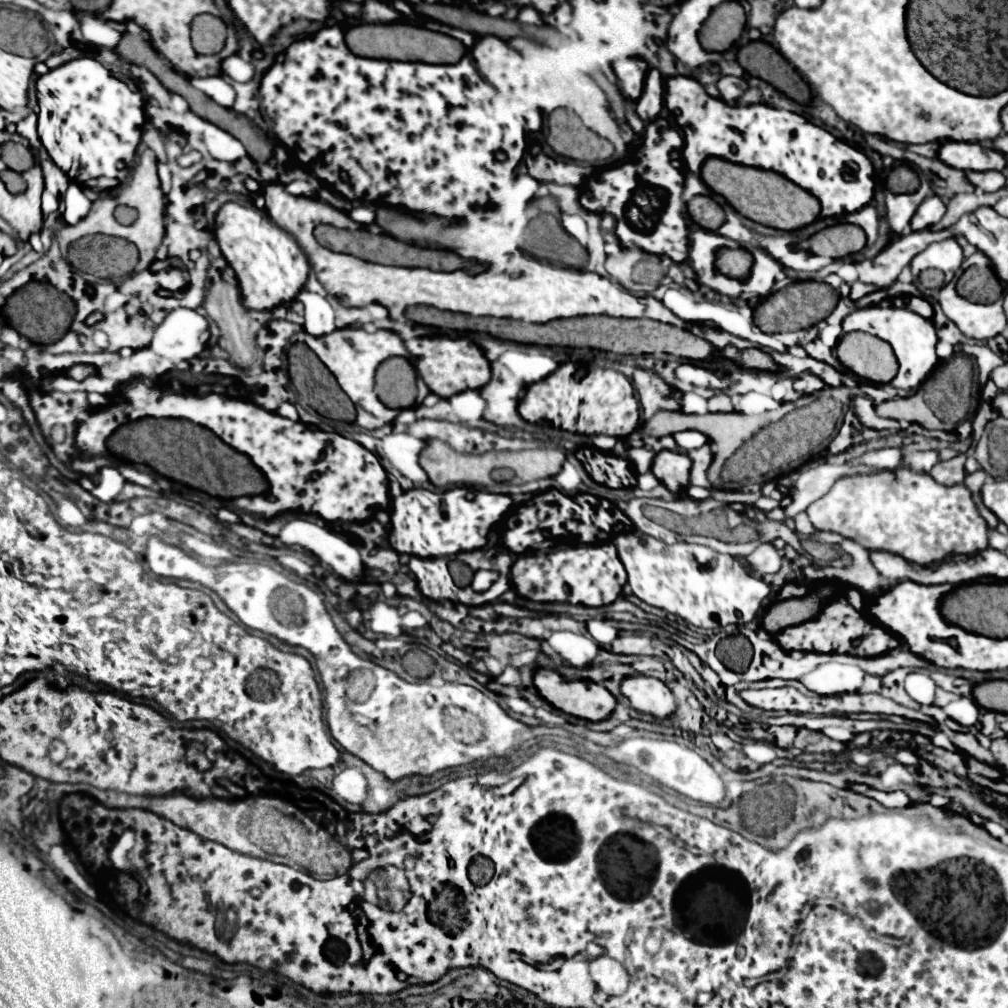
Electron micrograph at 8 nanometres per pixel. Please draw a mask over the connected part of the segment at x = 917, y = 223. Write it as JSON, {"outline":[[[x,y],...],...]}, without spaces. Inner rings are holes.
{"outline":[[[929,196],[923,200],[923,204],[917,208],[915,216],[911,218],[911,230],[927,230],[933,224],[937,224],[945,214],[945,202],[939,196]]]}

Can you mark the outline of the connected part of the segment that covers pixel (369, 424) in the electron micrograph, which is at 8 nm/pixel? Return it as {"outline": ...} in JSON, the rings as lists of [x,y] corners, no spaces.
{"outline":[[[341,328],[335,330],[331,334],[325,336],[311,336],[307,332],[297,332],[293,336],[295,342],[305,342],[317,356],[319,360],[329,368],[329,372],[335,376],[337,384],[341,386],[341,390],[351,398],[351,402],[357,408],[357,420],[355,424],[365,428],[365,430],[375,430],[381,428],[385,424],[391,424],[399,410],[391,410],[387,406],[383,406],[375,394],[375,370],[377,366],[391,358],[391,356],[409,356],[409,352],[405,350],[401,338],[389,330],[375,330],[375,332],[367,332],[363,328]]]}

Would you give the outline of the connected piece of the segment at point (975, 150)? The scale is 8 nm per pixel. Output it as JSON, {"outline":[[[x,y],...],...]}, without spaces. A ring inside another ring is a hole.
{"outline":[[[979,142],[941,144],[939,158],[957,170],[975,170],[975,172],[999,170],[1001,172],[1007,166],[1005,156],[1001,152],[985,148]]]}

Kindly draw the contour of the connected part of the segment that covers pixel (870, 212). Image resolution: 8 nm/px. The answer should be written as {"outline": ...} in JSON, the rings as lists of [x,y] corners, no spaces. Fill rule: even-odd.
{"outline":[[[869,204],[869,206],[865,206],[865,208],[849,214],[849,216],[845,216],[845,222],[857,224],[857,226],[861,226],[865,230],[867,244],[875,242],[877,230],[879,230],[879,220],[881,220],[881,216],[879,216],[879,212],[877,212],[877,208],[873,204]]]}

